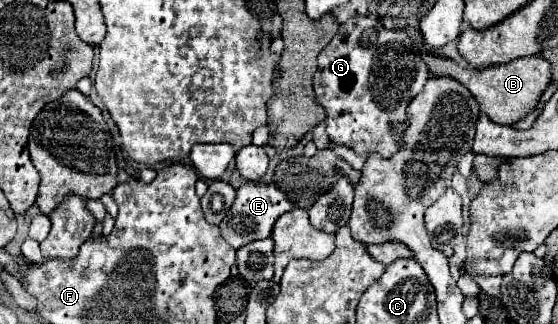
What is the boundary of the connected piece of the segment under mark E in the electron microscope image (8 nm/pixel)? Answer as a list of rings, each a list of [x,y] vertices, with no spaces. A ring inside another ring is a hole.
[[[245,182],[243,186],[237,188],[237,198],[233,202],[233,206],[229,208],[227,216],[223,218],[223,222],[219,224],[221,236],[223,240],[233,246],[235,250],[253,242],[253,240],[261,240],[267,238],[271,234],[271,228],[275,224],[275,220],[289,212],[293,208],[293,204],[283,196],[283,192],[275,186],[275,184],[263,184],[263,182]]]

